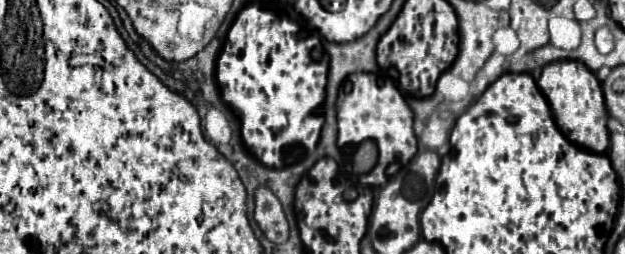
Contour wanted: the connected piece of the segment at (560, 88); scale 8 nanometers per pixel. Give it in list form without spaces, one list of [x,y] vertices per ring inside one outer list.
[[[559,60],[553,64],[547,64],[539,78],[539,90],[547,98],[551,112],[555,116],[557,126],[565,134],[565,138],[589,152],[603,154],[609,148],[609,132],[607,132],[607,110],[603,102],[601,84],[595,78],[595,74],[585,68],[585,64],[575,60]]]

